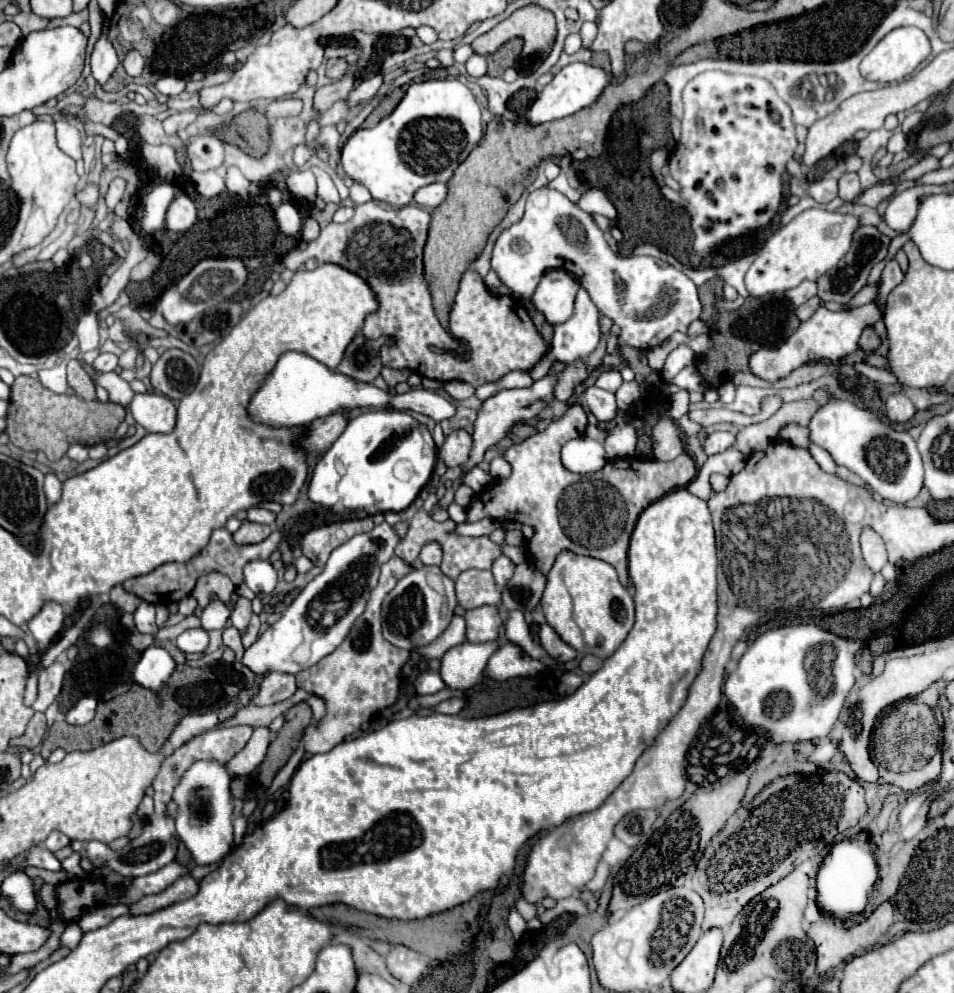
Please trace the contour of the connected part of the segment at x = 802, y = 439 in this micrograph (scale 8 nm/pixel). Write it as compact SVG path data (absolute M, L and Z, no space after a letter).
M783 426L777 436L781 442L787 442L791 446L799 448L809 448L813 442L809 442L809 430L805 426Z

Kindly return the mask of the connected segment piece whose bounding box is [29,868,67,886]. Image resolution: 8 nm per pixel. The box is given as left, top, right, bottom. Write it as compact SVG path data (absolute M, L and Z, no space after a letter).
M29 868L29 876L39 876L43 878L43 882L47 884L61 884L63 880L67 880L67 872L59 870L59 872L49 872L49 870L37 870L37 868Z

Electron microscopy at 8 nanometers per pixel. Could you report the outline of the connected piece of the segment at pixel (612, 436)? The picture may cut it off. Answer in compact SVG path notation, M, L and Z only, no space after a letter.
M631 422L615 424L605 438L605 450L609 460L633 457L637 444L637 431Z

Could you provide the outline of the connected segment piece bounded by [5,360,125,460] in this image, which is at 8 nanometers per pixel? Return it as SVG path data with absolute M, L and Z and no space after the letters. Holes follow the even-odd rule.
M77 360L67 366L67 380L73 386L73 396L55 394L45 388L37 378L17 376L11 386L11 400L7 412L9 440L21 450L41 450L49 460L59 460L71 444L93 446L107 442L115 436L117 426L125 418L125 408L113 402L99 402L95 396L95 384L81 368ZM77 394L77 396L75 396Z

